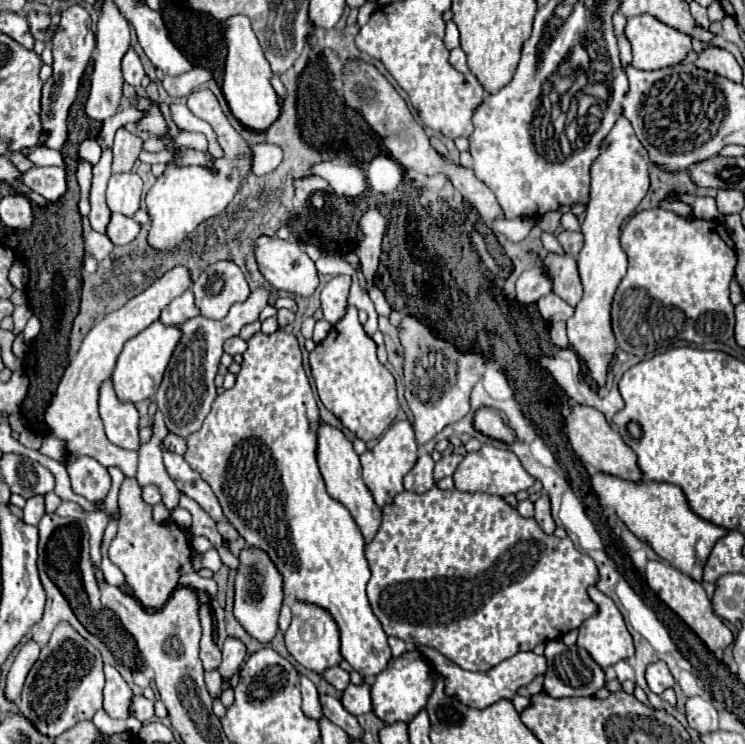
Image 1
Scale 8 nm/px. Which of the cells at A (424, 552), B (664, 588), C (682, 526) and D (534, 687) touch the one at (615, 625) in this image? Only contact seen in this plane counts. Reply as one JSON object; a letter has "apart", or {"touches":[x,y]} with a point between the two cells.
{"A":{"touches":[592,601]},"B":"apart","C":"apart","D":"apart"}

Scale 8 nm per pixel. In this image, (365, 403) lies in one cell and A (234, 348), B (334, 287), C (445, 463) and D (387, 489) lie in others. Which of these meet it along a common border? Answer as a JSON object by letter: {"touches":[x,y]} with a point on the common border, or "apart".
{"A":"apart","B":{"touches":[340,318]},"C":"apart","D":{"touches":[387,429]}}

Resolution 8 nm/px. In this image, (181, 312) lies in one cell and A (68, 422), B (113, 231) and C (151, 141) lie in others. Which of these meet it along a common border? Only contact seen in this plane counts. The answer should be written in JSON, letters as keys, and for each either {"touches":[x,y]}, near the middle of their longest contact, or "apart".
{"A":{"touches":[171,301]},"B":"apart","C":"apart"}

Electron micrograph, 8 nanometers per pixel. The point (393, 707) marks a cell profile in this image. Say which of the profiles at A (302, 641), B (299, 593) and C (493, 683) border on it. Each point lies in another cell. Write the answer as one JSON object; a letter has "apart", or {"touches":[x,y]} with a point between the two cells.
{"A":"apart","B":{"touches":[382,670]},"C":{"touches":[426,659]}}

